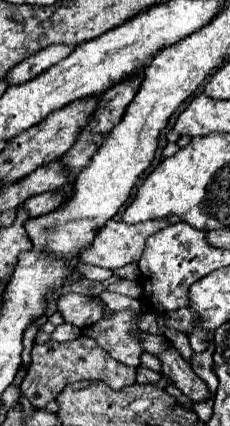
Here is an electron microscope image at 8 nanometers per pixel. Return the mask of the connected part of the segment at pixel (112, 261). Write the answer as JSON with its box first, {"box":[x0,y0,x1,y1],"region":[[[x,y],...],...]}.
{"box":[79,218,179,270],"region":[[[163,218],[163,222],[139,222],[139,224],[109,220],[97,232],[93,246],[79,254],[79,260],[109,270],[121,268],[131,262],[139,262],[147,238],[157,230],[163,230],[165,226],[177,222],[179,218]]]}

